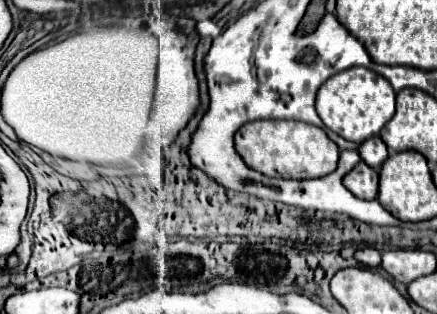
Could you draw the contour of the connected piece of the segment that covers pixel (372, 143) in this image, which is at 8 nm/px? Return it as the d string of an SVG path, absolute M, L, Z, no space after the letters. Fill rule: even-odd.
M372 136L366 142L362 142L358 152L360 152L362 160L372 168L380 168L384 164L384 160L388 158L388 146L384 144L384 140L380 136Z

